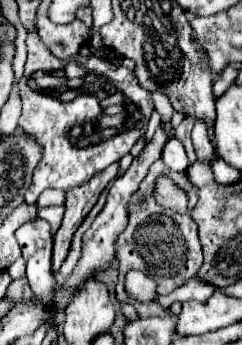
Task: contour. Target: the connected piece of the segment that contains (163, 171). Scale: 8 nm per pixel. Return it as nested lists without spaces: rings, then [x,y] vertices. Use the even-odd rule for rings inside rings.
[[[158,159],[150,167],[148,175],[140,183],[138,193],[132,197],[132,203],[130,203],[130,221],[128,221],[126,231],[120,235],[118,247],[116,247],[120,275],[118,275],[118,283],[116,283],[114,293],[116,293],[116,299],[122,301],[122,303],[134,303],[124,293],[124,275],[130,269],[138,269],[138,271],[146,273],[148,277],[152,277],[156,281],[156,285],[158,285],[158,293],[160,295],[168,295],[176,287],[184,285],[190,277],[194,277],[196,271],[198,271],[198,267],[200,267],[200,263],[202,263],[202,247],[200,247],[200,241],[198,241],[198,225],[196,225],[196,221],[188,213],[174,213],[170,209],[162,209],[150,197],[154,179],[158,175],[170,175],[174,181],[178,181],[180,187],[184,187],[186,191],[190,191],[190,203],[188,203],[188,207],[194,207],[196,201],[198,201],[198,191],[200,189],[190,183],[188,173],[178,173],[178,171],[172,173],[172,169],[168,169],[162,159]]]

